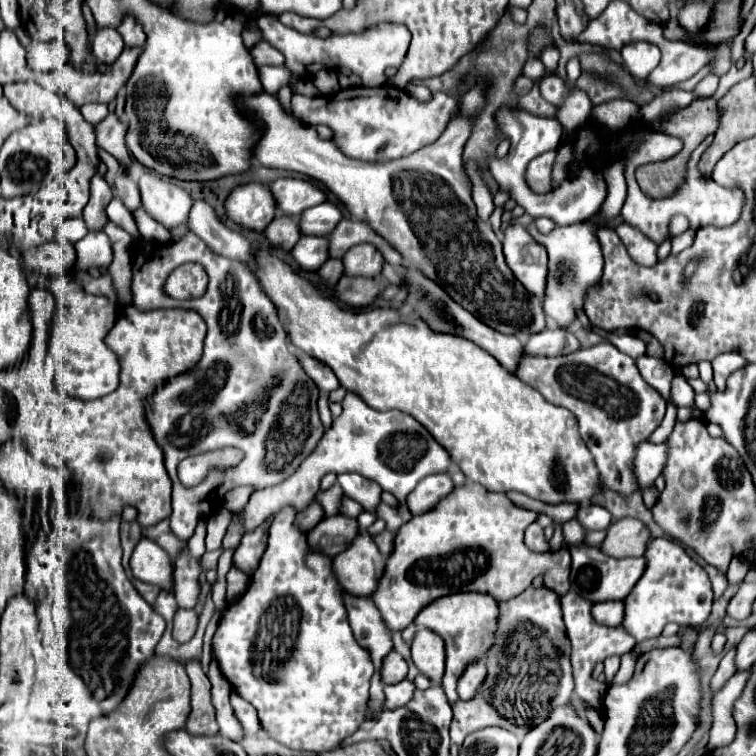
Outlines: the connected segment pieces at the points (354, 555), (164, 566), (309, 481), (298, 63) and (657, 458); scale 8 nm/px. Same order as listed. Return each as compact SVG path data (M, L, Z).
M360 531L350 547L338 553L332 563L338 583L362 597L370 597L384 571L384 557L368 531Z
M144 535L140 539L140 554L137 545L132 553L130 568L136 579L146 583L156 583L164 591L172 591L174 579L172 579L170 559L162 547L158 547L154 541L150 541Z
M346 393L342 401L342 415L332 421L332 427L320 439L314 453L302 461L300 469L276 487L268 487L262 491L254 491L246 507L238 513L228 509L220 509L216 515L208 519L208 533L206 533L206 551L214 551L220 547L226 529L230 527L232 519L242 519L244 531L254 531L260 527L268 517L282 511L282 507L294 507L302 511L306 505L312 503L318 483L326 473L360 473L366 479L376 481L384 491L390 491L400 503L414 491L420 479L426 475L442 473L450 465L450 455L436 443L436 439L410 415L402 411L376 411L364 403L362 397L354 393Z
M260 15L258 27L262 31L264 41L268 41L272 47L276 47L286 57L286 67L298 75L308 77L316 73L318 69L350 69L352 73L360 75L366 87L378 87L384 83L384 69L388 67L400 67L406 59L408 47L410 47L410 31L406 25L400 23L380 23L370 25L362 33L330 33L326 39L306 35L300 31L294 31L286 25L282 25L276 15Z
M647 442L637 449L636 454L633 461L634 475L638 477L640 491L644 491L654 483L654 479L662 471L662 465L666 461L666 444L656 445Z

